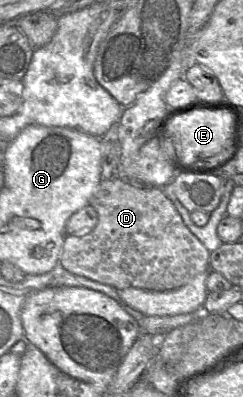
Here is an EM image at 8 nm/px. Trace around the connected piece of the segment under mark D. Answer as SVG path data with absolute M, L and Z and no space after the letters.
M113 176L100 181L89 205L97 212L98 221L95 227L85 234L66 234L64 238L59 263L70 273L117 290L135 287L150 291L170 291L186 285L200 273L211 271L210 252L184 224L163 188L136 184L126 178Z

